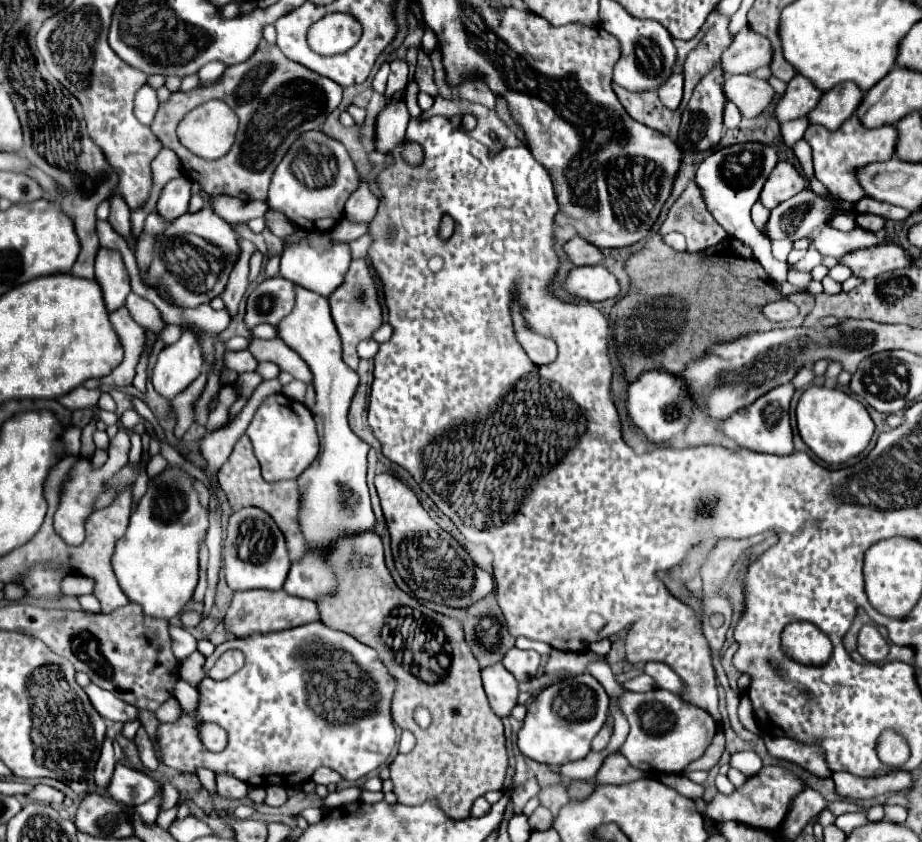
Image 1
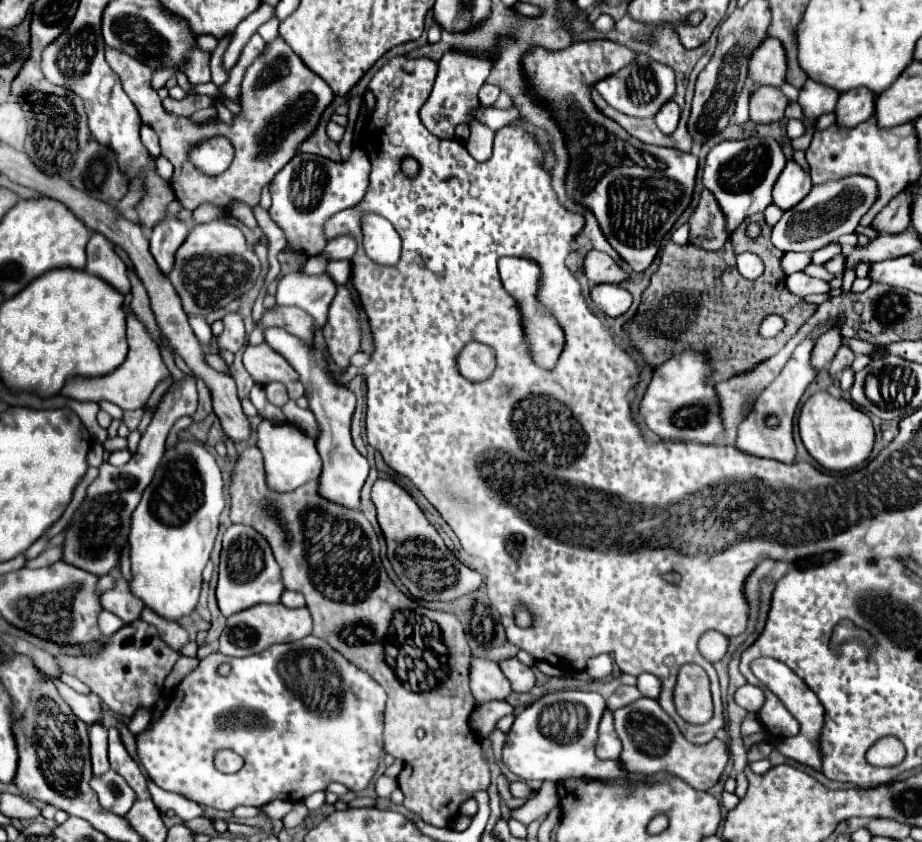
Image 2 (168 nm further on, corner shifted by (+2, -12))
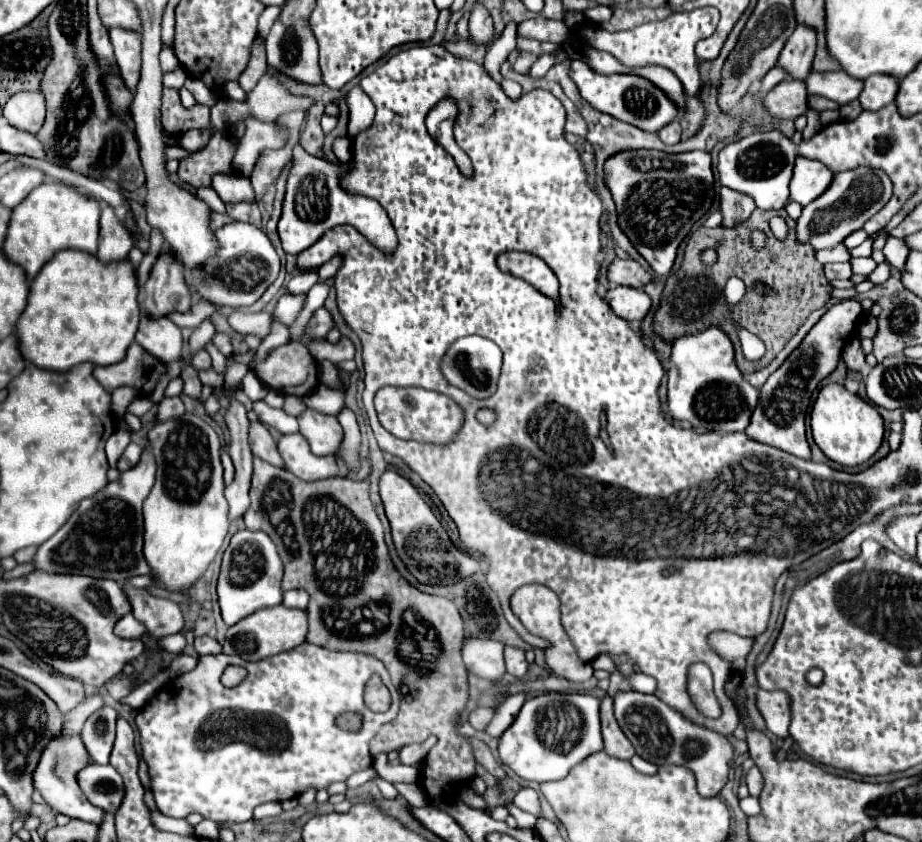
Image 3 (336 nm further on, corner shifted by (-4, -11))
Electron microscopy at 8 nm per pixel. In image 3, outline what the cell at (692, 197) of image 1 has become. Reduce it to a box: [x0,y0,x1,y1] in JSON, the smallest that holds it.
[721,188,755,226]

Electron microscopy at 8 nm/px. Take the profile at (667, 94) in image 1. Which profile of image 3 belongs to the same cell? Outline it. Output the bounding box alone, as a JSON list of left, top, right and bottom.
[659,120,681,144]

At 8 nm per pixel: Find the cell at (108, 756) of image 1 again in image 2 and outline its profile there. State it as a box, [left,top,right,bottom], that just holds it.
[91,723,111,777]

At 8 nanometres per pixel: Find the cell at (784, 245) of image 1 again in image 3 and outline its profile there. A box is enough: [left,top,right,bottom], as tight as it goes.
[817,244,851,264]

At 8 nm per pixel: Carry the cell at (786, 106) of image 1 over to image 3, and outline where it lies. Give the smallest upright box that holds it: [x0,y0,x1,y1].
[805,70,863,104]

